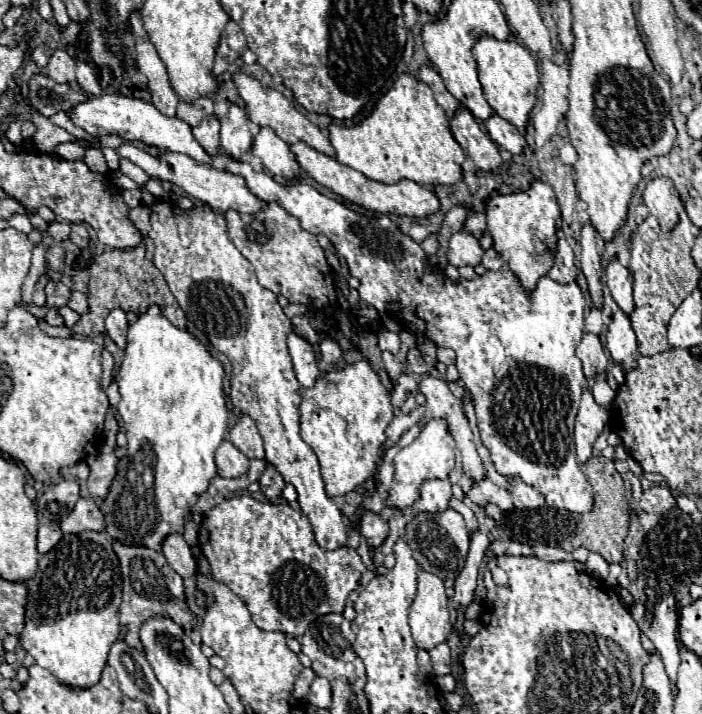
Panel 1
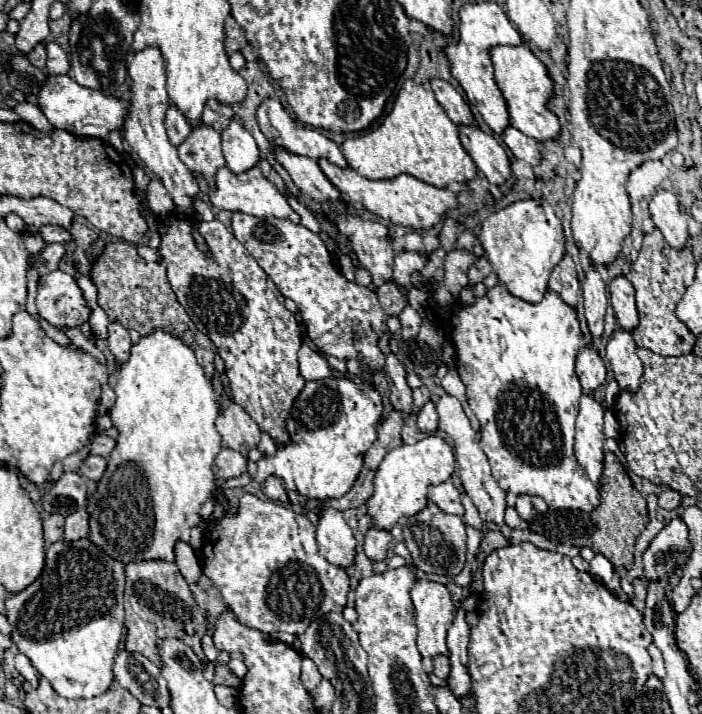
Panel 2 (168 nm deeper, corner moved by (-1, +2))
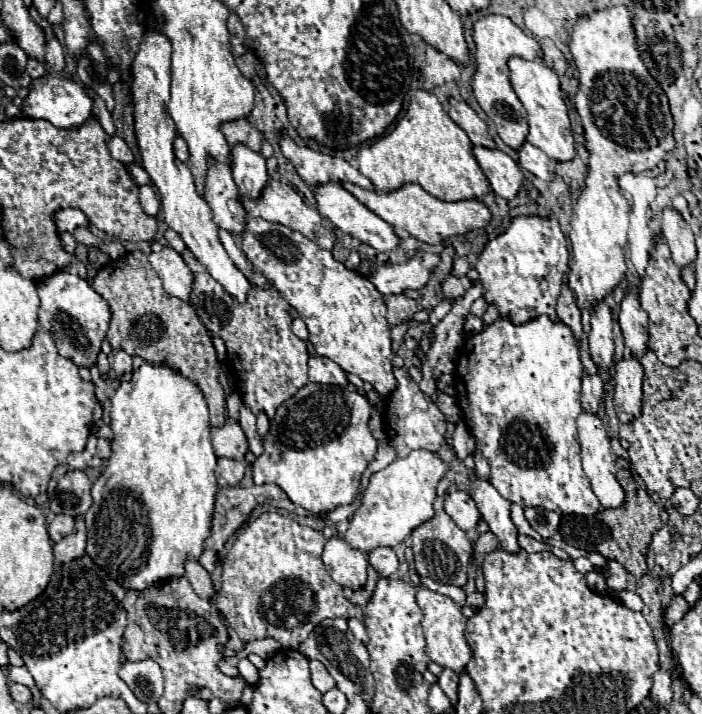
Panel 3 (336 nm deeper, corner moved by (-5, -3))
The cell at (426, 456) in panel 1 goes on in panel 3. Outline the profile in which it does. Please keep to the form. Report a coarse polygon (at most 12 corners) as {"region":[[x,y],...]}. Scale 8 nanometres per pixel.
{"region":[[413,450],[371,476],[343,538],[397,546],[433,516],[449,466]]}

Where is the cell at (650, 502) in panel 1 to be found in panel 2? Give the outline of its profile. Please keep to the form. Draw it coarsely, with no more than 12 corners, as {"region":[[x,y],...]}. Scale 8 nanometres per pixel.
{"region":[[673,489],[659,495],[659,507],[677,509],[681,495]]}

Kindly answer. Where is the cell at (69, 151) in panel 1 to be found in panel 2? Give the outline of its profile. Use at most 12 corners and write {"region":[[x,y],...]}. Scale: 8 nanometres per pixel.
{"region":[[29,101],[13,107],[23,121],[43,133],[53,131],[41,109]]}

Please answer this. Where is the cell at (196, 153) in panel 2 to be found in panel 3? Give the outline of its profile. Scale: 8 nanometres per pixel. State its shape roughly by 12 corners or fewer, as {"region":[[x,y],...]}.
{"region":[[209,158],[203,194],[219,228],[241,234],[247,220],[231,166]]}

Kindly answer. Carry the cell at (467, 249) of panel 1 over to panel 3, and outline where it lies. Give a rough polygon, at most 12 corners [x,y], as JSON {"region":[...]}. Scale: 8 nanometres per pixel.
{"region":[[449,274],[443,280],[443,298],[461,298],[469,288],[467,276]]}

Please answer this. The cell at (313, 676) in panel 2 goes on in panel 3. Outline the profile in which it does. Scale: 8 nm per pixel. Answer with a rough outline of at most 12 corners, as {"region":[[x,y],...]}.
{"region":[[311,662],[311,682],[319,692],[335,686],[325,666]]}

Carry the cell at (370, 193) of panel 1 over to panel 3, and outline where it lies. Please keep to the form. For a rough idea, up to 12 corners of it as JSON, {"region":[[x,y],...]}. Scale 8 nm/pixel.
{"region":[[341,184],[397,230],[441,244],[483,228],[479,200],[445,202],[419,184]]}

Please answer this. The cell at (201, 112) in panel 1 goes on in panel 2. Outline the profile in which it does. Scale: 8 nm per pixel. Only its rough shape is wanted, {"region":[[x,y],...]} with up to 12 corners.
{"region":[[215,99],[203,109],[203,123],[221,133],[235,119],[229,105]]}

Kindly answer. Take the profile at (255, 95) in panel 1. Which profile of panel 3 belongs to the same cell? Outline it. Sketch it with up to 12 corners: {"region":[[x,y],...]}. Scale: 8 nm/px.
{"region":[[281,136],[283,156],[309,186],[351,182],[375,190],[341,156]]}

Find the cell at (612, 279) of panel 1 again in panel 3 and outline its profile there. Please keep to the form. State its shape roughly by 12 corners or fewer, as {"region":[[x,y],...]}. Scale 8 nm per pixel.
{"region":[[629,288],[619,326],[633,356],[647,350],[647,312]]}

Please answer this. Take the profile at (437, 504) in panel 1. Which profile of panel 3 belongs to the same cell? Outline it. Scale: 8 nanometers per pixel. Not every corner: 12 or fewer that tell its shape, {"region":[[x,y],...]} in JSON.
{"region":[[467,492],[445,496],[445,512],[461,530],[471,530],[481,514]]}

